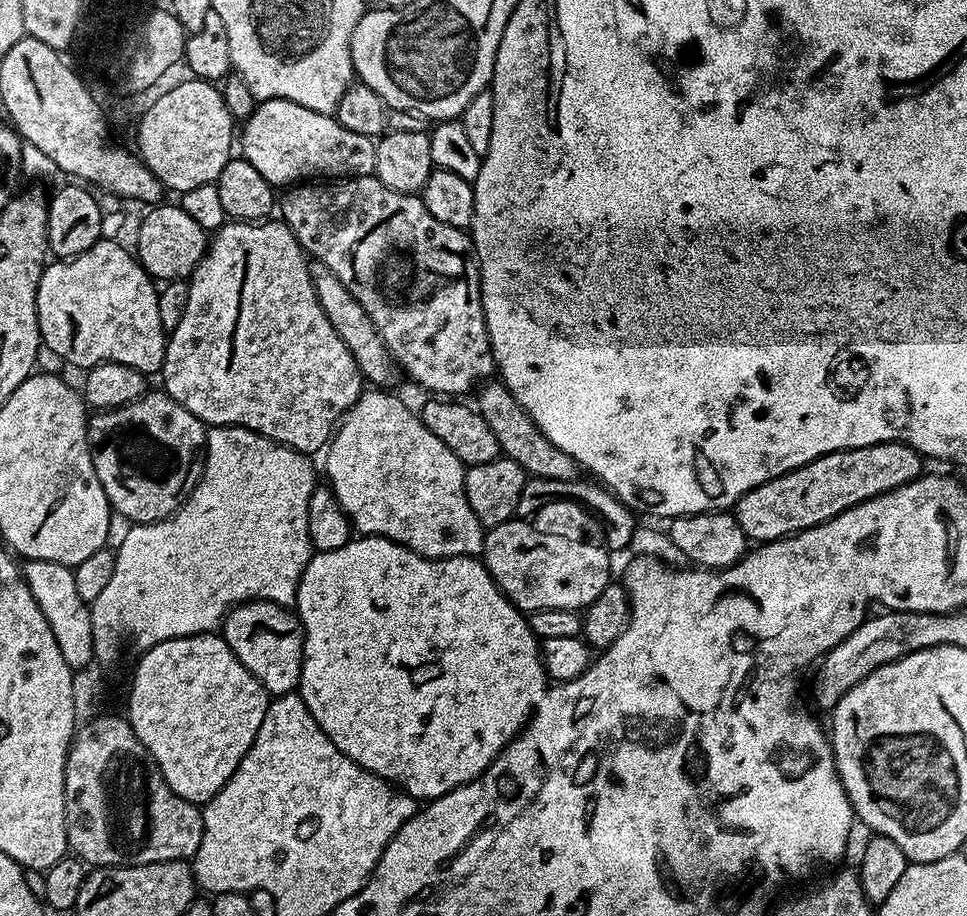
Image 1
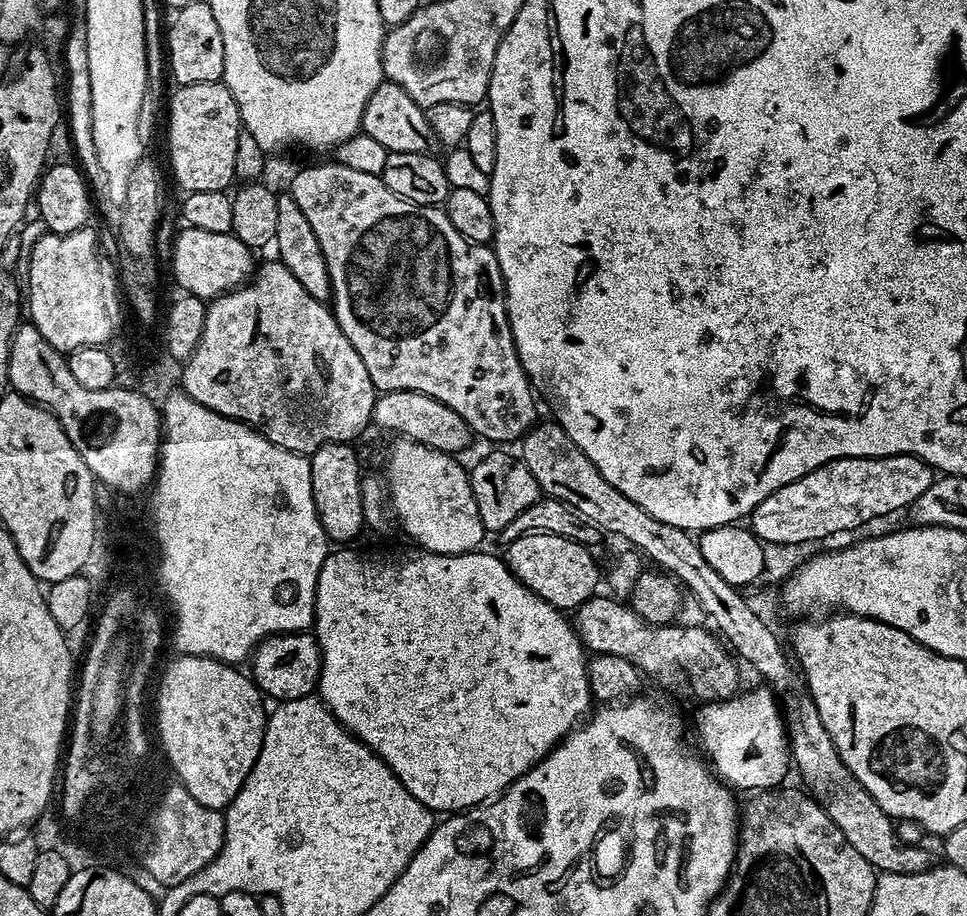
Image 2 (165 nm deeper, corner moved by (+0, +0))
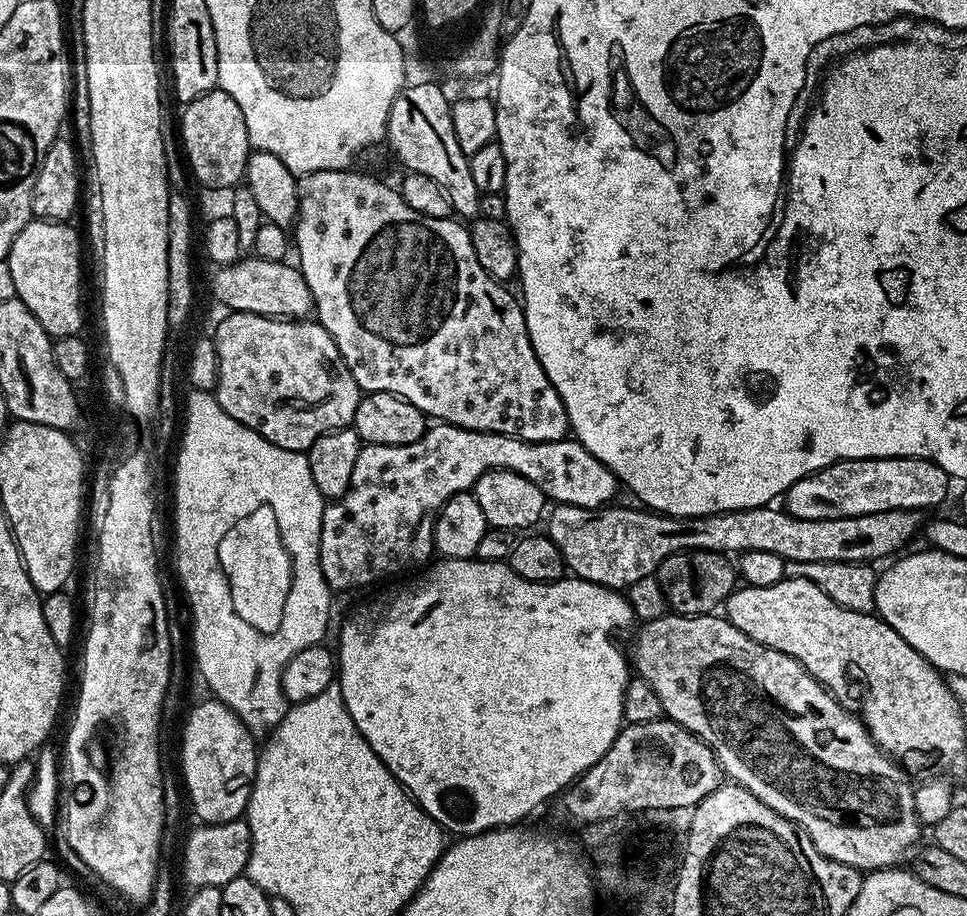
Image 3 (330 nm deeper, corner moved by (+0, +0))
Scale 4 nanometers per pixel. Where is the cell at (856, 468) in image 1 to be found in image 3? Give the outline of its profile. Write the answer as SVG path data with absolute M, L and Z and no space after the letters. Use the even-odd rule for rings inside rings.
M914 456L875 460L837 460L835 464L821 468L819 472L811 472L809 476L803 476L798 482L791 484L782 497L782 508L794 518L811 520L850 518L899 508L925 510L924 508L928 507L938 507L947 498L948 484L950 484L950 477L937 464L931 464L928 460L917 460Z

